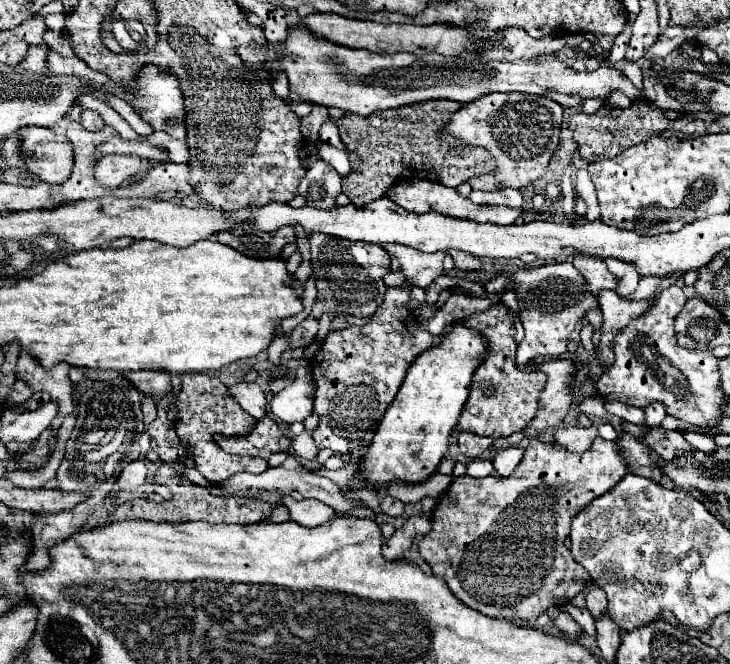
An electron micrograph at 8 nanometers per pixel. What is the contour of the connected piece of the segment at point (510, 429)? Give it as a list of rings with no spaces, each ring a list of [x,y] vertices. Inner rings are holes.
[[[503,302],[491,304],[485,312],[481,314],[471,314],[469,318],[463,320],[467,328],[477,328],[477,332],[485,338],[487,342],[487,356],[473,372],[473,380],[469,386],[469,398],[463,406],[461,418],[459,418],[459,428],[475,432],[479,436],[489,436],[489,438],[501,438],[501,436],[511,436],[513,432],[525,428],[529,420],[533,420],[537,412],[537,402],[541,396],[541,388],[545,386],[547,376],[537,370],[537,372],[523,372],[515,364],[515,322],[509,316],[509,306]]]

